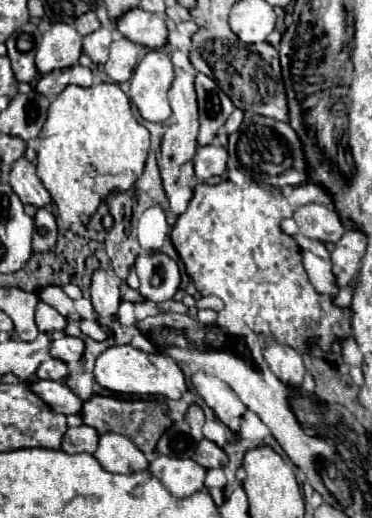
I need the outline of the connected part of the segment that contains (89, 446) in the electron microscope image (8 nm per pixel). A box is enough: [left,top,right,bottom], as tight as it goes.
[61,425,99,453]

